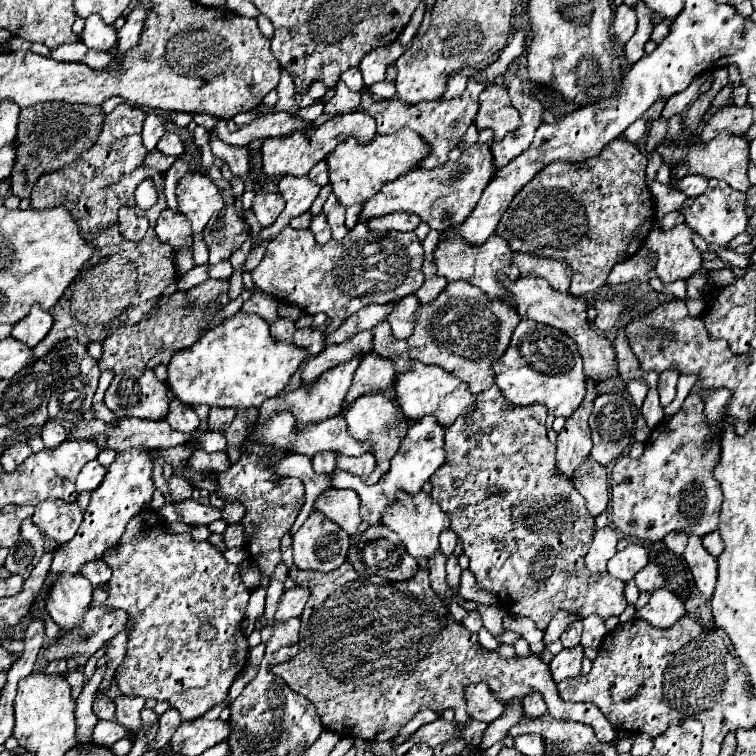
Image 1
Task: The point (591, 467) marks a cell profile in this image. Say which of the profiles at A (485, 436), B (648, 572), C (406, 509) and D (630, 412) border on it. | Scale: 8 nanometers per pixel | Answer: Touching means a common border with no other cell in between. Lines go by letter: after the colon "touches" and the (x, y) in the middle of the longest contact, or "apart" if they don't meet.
A: touches (582, 497)
B: apart
C: apart
D: touches (598, 462)

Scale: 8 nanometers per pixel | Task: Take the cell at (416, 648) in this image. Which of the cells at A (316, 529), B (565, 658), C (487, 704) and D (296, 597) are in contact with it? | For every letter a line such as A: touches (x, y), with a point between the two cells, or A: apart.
A: touches (333, 569)
B: touches (551, 674)
C: touches (487, 686)
D: touches (307, 599)

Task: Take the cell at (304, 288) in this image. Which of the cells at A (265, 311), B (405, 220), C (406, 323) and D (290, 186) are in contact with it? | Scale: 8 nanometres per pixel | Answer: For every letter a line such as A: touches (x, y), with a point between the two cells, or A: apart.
A: touches (267, 293)
B: touches (388, 230)
C: touches (404, 296)
D: touches (279, 231)

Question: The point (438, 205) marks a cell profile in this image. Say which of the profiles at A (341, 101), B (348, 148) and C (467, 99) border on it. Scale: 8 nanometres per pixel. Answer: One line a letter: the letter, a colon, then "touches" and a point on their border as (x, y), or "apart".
A: apart
B: touches (391, 181)
C: touches (433, 167)

